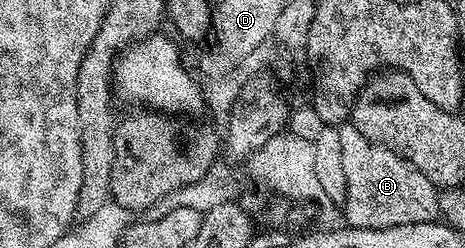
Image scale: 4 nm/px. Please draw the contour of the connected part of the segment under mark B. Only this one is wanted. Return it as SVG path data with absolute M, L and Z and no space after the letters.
M349 123L338 129L340 159L344 162L346 199L345 224L351 229L383 229L400 227L404 223L428 223L439 220L440 190L416 167L385 145L375 145L364 139Z

